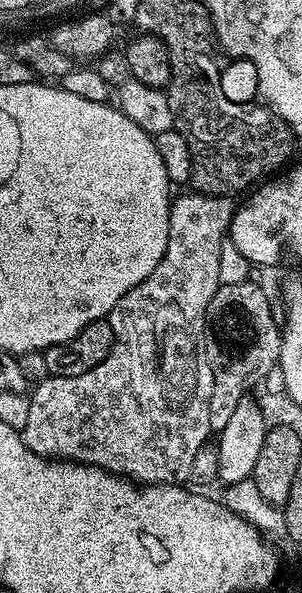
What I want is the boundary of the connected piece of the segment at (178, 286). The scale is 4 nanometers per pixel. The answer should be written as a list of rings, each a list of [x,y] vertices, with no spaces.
[[[191,193],[184,194],[177,202],[175,199],[171,203],[168,212],[166,252],[162,256],[162,260],[158,260],[158,268],[154,268],[154,272],[150,272],[150,276],[146,276],[146,280],[142,280],[142,284],[130,288],[130,292],[126,292],[126,296],[122,296],[122,300],[118,300],[118,304],[114,304],[114,308],[108,313],[106,321],[110,324],[116,341],[112,346],[110,356],[106,356],[106,360],[102,360],[102,364],[98,364],[98,368],[94,368],[90,372],[82,372],[82,376],[62,376],[61,378],[44,376],[39,379],[41,382],[37,386],[35,383],[31,387],[29,416],[22,431],[24,447],[30,452],[49,460],[71,460],[86,466],[97,466],[99,470],[107,470],[109,474],[115,474],[125,480],[131,480],[145,486],[174,486],[187,483],[192,478],[194,456],[198,456],[198,452],[209,441],[208,437],[213,433],[210,428],[212,377],[210,376],[208,357],[204,354],[204,335],[206,333],[204,317],[210,300],[214,300],[214,292],[221,285],[219,254],[232,224],[234,205],[232,206],[233,199],[228,196]]]

